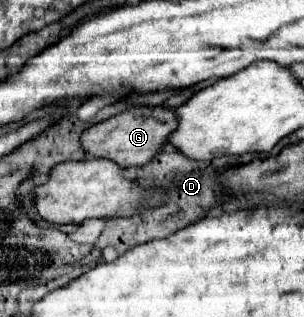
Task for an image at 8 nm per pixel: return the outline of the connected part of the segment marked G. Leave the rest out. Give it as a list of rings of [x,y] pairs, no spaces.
[[[135,106],[117,114],[101,124],[87,128],[81,134],[81,146],[89,158],[107,158],[117,162],[121,168],[137,168],[151,162],[159,148],[167,142],[167,136],[177,128],[177,116],[165,106]]]

